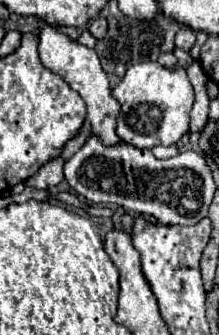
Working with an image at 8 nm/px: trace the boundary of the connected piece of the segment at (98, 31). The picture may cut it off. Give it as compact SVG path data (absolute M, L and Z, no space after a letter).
M96 17L96 19L90 23L88 31L90 31L96 39L102 39L102 37L106 35L106 31L108 31L108 23L106 23L106 19L104 19L104 17Z

